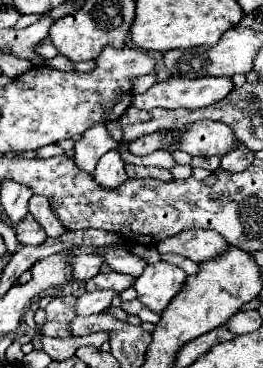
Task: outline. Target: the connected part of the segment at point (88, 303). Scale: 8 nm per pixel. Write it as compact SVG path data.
M97 290L97 292L85 292L77 298L77 304L75 304L75 314L77 316L91 316L91 314L99 314L103 312L109 304L111 304L111 298L115 296L117 292L107 292L107 290Z

